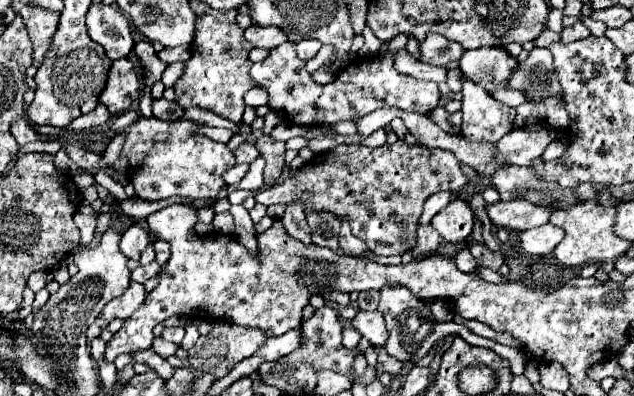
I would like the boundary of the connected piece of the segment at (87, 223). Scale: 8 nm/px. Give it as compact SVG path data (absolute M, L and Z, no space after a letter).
M80 204L76 214L74 214L74 222L80 228L82 234L82 242L80 244L90 244L94 238L94 230L96 230L96 222L98 222L98 214L92 210L92 206L88 204Z

